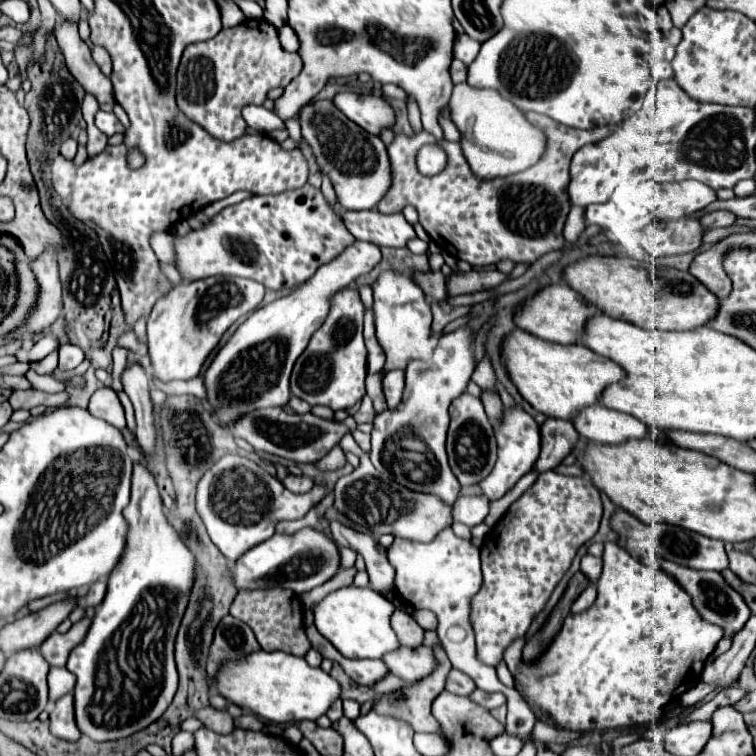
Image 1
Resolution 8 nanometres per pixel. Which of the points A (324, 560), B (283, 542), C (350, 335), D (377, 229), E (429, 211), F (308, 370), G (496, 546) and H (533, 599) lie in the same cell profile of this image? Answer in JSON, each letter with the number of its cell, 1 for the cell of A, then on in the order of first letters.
{"A":1,"B":1,"C":2,"D":3,"E":4,"F":2,"G":5,"H":5}

